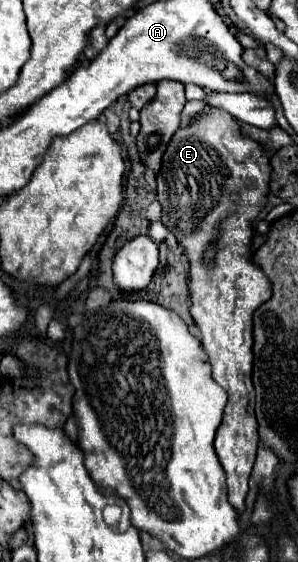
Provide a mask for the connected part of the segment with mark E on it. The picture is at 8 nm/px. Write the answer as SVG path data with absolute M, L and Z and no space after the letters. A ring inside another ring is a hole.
M206 109L192 125L180 127L168 149L164 153L164 161L158 173L158 201L162 205L162 223L182 241L182 247L190 259L190 315L196 321L202 333L202 347L208 353L212 365L212 379L220 383L220 387L228 395L228 403L224 407L224 419L218 427L214 449L226 473L228 485L228 501L238 515L246 509L246 495L250 491L248 481L252 473L252 465L258 449L258 423L252 413L252 313L268 301L272 295L268 277L256 267L250 259L250 243L252 243L252 219L260 213L266 203L270 181L270 161L262 155L262 147L240 135L240 125L226 111ZM218 235L218 255L214 265L206 265L202 261L202 253L210 245L210 241Z

